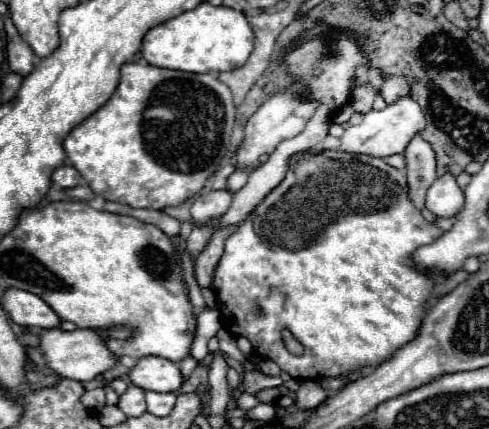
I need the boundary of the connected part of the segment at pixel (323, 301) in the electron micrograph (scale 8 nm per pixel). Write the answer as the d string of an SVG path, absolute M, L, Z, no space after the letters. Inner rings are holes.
M307 151L296 158L296 161L290 165L284 181L278 187L274 187L254 211L226 239L224 255L216 267L212 287L218 293L218 307L220 307L220 313L224 319L224 327L236 337L240 337L240 335L246 337L252 343L256 355L276 361L280 365L280 369L290 373L294 379L346 377L354 369L374 367L374 365L388 361L394 355L394 351L398 351L402 345L406 345L408 341L412 341L416 337L420 323L422 323L422 317L426 313L426 305L428 305L426 301L430 299L434 285L438 281L446 279L448 275L444 271L438 271L438 269L428 269L428 271L416 269L416 263L412 261L412 253L422 245L434 243L438 237L444 235L444 231L440 227L436 227L434 223L428 223L422 217L422 213L412 205L412 201L408 197L406 175L400 169L390 167L384 159L374 159L374 157L366 157L366 155L352 155L346 161L342 161L338 155L338 159L324 161L324 153ZM282 329L288 329L304 345L304 353L300 357L292 355L284 347Z

